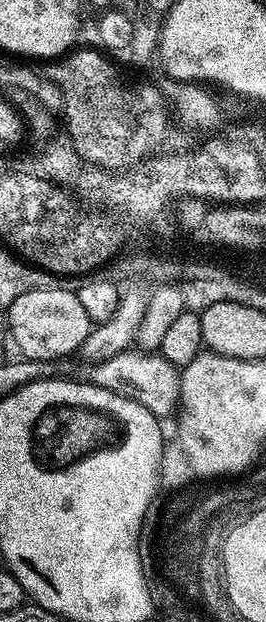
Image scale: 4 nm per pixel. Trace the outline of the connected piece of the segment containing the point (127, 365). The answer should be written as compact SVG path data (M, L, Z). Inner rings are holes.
M129 350L114 354L112 358L98 360L87 365L83 379L102 390L110 390L122 398L130 398L157 418L165 418L181 403L180 372L166 358L152 350Z

